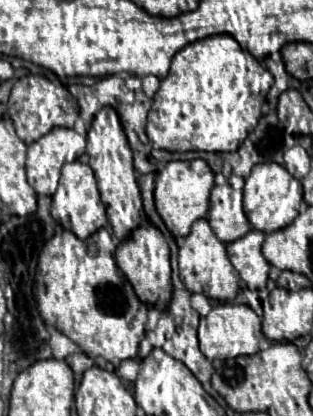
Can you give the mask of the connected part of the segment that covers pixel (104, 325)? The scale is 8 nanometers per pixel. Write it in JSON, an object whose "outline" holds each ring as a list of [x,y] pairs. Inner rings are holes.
{"outline":[[[98,229],[86,241],[78,239],[72,231],[58,231],[40,251],[38,271],[34,283],[34,295],[38,311],[48,325],[70,337],[88,357],[104,357],[112,365],[138,355],[138,345],[144,339],[144,327],[148,321],[148,307],[136,297],[132,285],[118,269],[114,261],[114,239],[106,229]]]}

